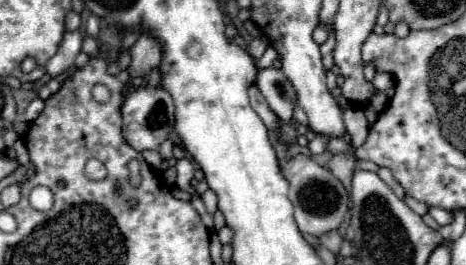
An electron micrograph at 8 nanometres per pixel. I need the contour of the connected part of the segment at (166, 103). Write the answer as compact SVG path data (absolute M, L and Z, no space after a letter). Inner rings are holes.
M145 83L141 87L135 87L135 91L129 93L127 101L123 103L123 133L127 137L127 143L139 151L159 149L159 145L169 137L173 123L175 123L173 97L163 87Z

